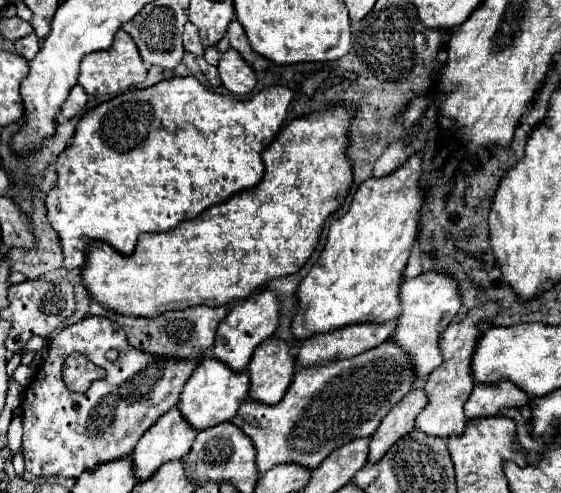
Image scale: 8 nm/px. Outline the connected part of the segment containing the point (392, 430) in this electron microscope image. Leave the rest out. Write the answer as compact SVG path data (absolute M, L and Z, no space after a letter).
M414 389L410 391L399 403L392 407L392 411L388 411L388 415L382 419L380 427L376 429L376 435L372 435L370 439L370 451L368 451L368 461L376 463L380 461L386 451L404 435L408 435L414 427L414 419L416 415L424 409L424 391L422 389Z

